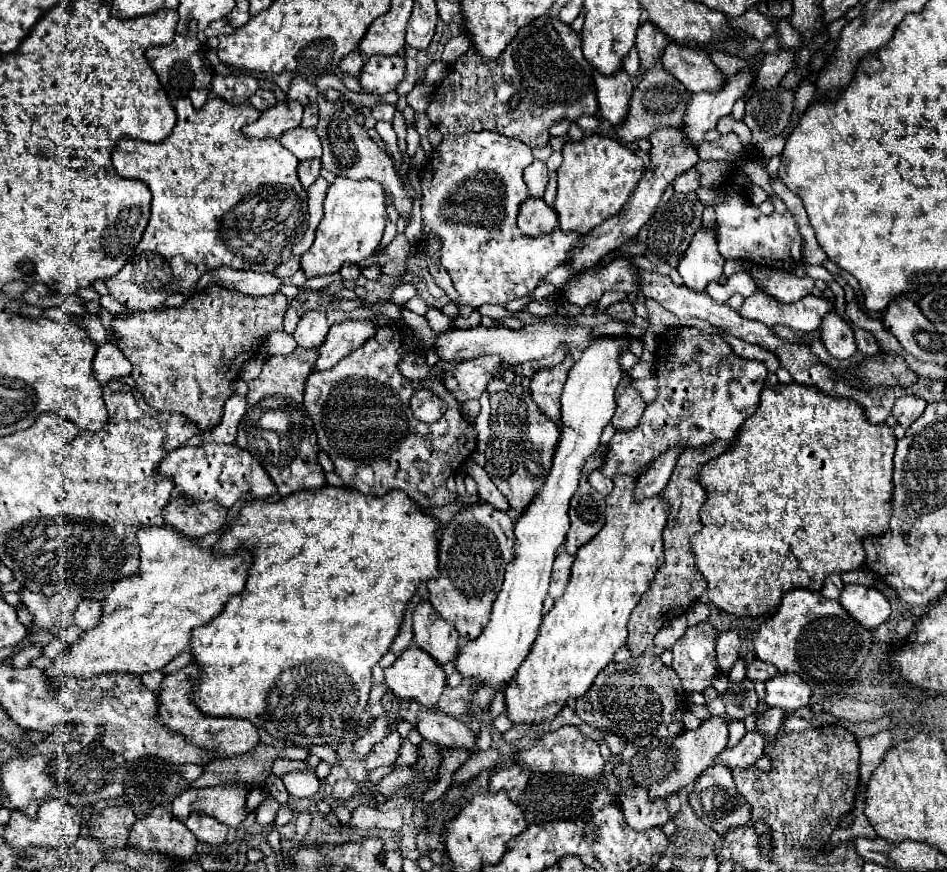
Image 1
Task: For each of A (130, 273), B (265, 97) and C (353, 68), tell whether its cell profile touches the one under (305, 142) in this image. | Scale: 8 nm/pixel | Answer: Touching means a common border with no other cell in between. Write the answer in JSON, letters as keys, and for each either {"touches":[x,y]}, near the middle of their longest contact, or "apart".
{"A":{"touches":[288,150]},"B":"apart","C":"apart"}

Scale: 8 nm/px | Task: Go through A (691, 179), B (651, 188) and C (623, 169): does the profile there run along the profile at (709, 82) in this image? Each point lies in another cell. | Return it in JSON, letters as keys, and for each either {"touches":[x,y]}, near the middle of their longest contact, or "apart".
{"A":"apart","B":"apart","C":"apart"}

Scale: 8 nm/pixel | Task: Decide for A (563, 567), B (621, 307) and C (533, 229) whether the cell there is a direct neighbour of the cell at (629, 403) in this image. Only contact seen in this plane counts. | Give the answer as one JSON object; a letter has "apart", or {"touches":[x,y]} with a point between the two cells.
{"A":"apart","B":"apart","C":"apart"}

